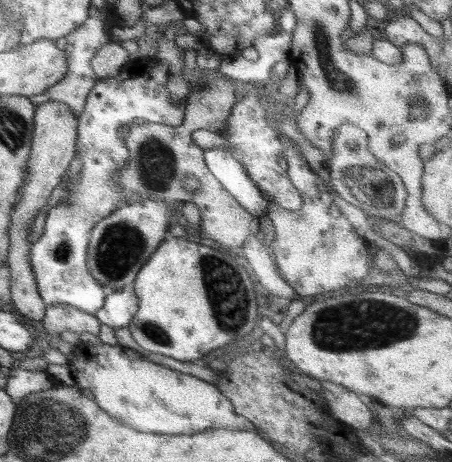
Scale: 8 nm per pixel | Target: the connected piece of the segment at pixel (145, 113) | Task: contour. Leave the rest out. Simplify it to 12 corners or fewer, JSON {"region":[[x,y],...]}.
{"region":[[131,59],[77,118],[76,191],[47,212],[28,255],[46,307],[91,314],[90,231],[123,205],[119,128],[182,125],[166,63]]}

